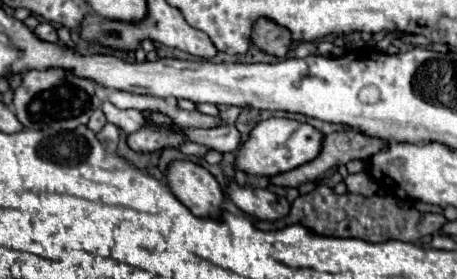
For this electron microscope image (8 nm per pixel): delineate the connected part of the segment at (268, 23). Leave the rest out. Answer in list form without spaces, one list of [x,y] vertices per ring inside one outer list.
[[[258,18],[252,26],[252,34],[250,34],[250,42],[276,58],[284,58],[290,50],[290,46],[294,44],[292,34],[288,28],[272,22],[270,18]]]

